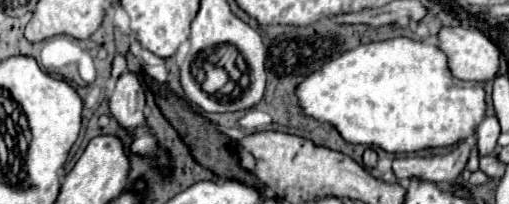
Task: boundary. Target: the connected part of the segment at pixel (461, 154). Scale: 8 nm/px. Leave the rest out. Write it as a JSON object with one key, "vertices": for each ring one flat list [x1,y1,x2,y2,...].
{"vertices":[[461,141,447,155,433,157,397,157,393,161,393,173,401,179,425,179,431,183,453,183,461,177,471,155,471,143]]}

